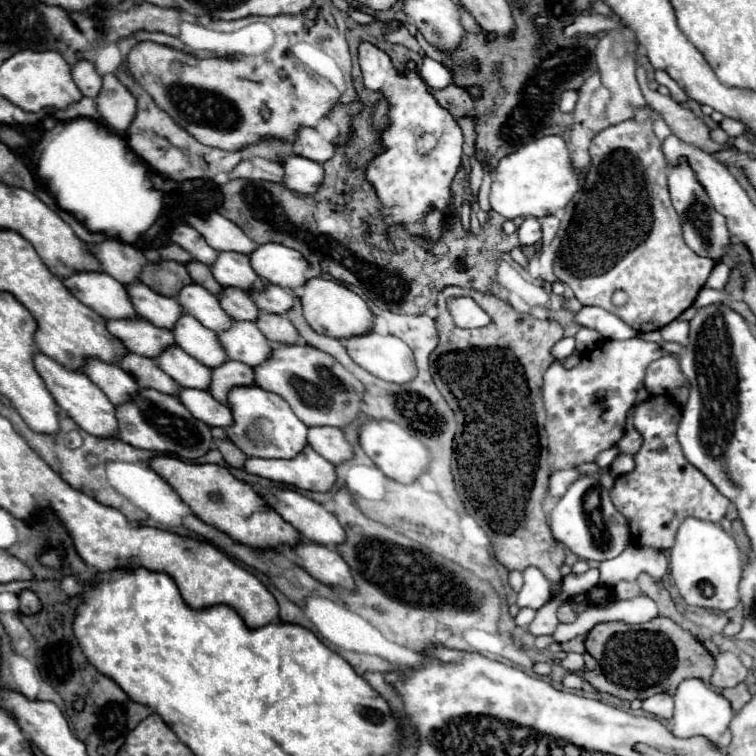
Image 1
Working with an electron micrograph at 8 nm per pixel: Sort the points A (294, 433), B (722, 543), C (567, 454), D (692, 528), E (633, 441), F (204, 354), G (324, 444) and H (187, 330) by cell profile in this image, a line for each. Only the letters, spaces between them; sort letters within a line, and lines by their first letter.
A
B D
C
E
F H
G

